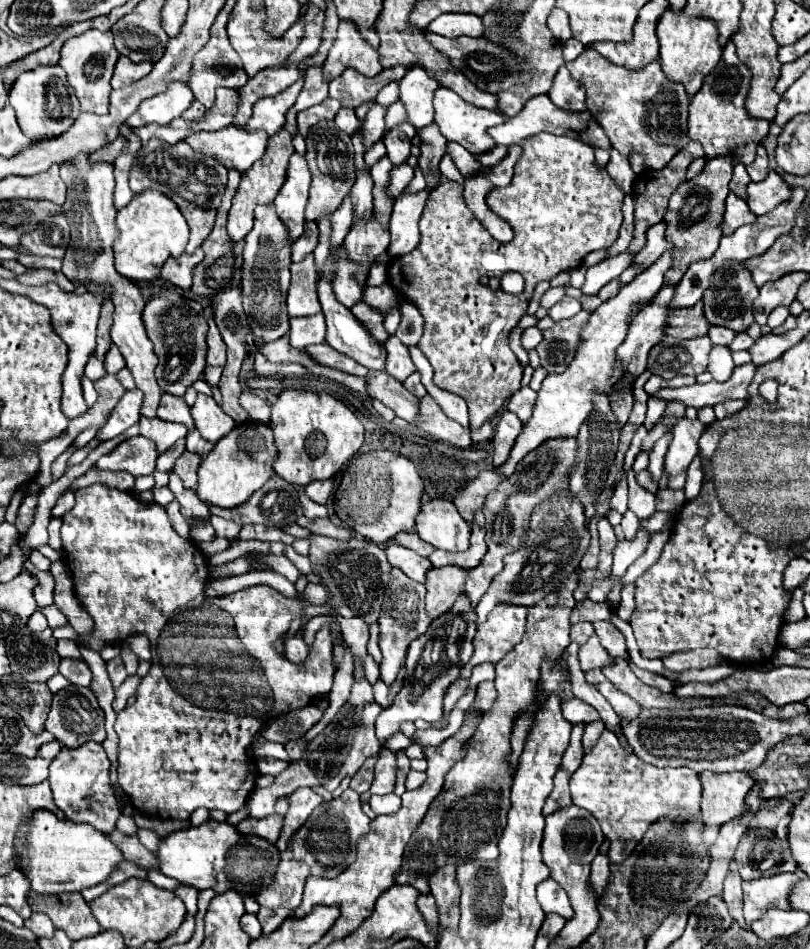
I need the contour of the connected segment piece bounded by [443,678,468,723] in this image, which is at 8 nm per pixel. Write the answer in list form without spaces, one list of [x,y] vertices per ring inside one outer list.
[[[457,679],[448,689],[444,698],[443,719],[448,723],[448,718],[456,702],[468,689],[468,679]]]

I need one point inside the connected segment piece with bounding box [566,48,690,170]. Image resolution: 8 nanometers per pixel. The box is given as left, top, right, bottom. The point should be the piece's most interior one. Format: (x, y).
(643, 109)

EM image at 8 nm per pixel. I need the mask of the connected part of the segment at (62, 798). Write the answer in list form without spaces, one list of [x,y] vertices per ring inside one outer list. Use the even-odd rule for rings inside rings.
[[[86,742],[74,750],[62,748],[60,754],[50,764],[48,782],[52,786],[56,806],[72,822],[92,824],[96,830],[110,834],[116,828],[120,816],[120,806],[110,782],[110,760],[98,742]]]

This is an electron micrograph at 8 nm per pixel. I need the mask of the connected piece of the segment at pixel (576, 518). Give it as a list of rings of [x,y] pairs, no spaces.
[[[570,494],[562,500],[550,498],[542,502],[536,514],[530,518],[530,530],[522,540],[522,548],[514,554],[504,558],[504,570],[494,576],[488,592],[480,598],[476,606],[476,624],[486,622],[488,614],[498,604],[512,604],[512,606],[534,606],[550,592],[556,592],[564,586],[566,578],[576,570],[580,564],[586,548],[590,542],[590,532],[584,520],[584,508],[576,502]]]

